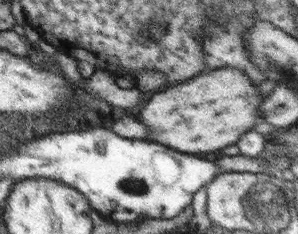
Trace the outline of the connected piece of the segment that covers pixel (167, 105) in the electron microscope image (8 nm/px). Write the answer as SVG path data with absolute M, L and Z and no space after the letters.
M227 67L205 71L200 76L154 93L140 108L138 122L148 129L150 141L166 148L194 155L214 152L236 144L242 135L252 131L254 124L262 121L257 108L261 107L264 97L257 88L238 69Z

